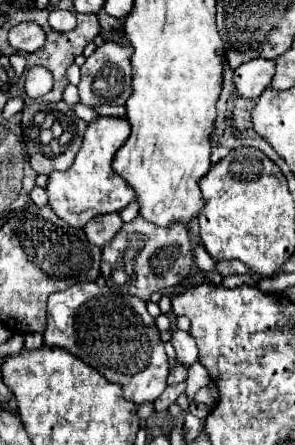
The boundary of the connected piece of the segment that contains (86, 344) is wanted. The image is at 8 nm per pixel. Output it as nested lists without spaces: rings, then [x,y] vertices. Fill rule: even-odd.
[[[77,283],[65,291],[51,295],[47,305],[47,331],[43,333],[43,345],[65,349],[99,371],[107,381],[119,383],[123,387],[123,397],[135,405],[153,403],[167,387],[169,363],[163,341],[159,337],[159,329],[155,327],[155,319],[147,313],[147,303],[137,295],[113,293],[109,289],[97,287],[95,283]]]

